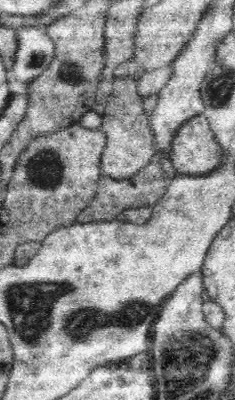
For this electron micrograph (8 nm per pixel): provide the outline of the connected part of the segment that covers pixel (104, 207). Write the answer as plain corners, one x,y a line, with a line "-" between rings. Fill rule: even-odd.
157,159
151,160
145,168
136,172
130,179
114,180
112,177
105,177
99,181
96,196
91,203
83,210
77,218
77,223
88,223
89,221
101,222
111,221
125,210
142,208
145,206
154,207
155,204
165,195
168,185
163,178
163,168

